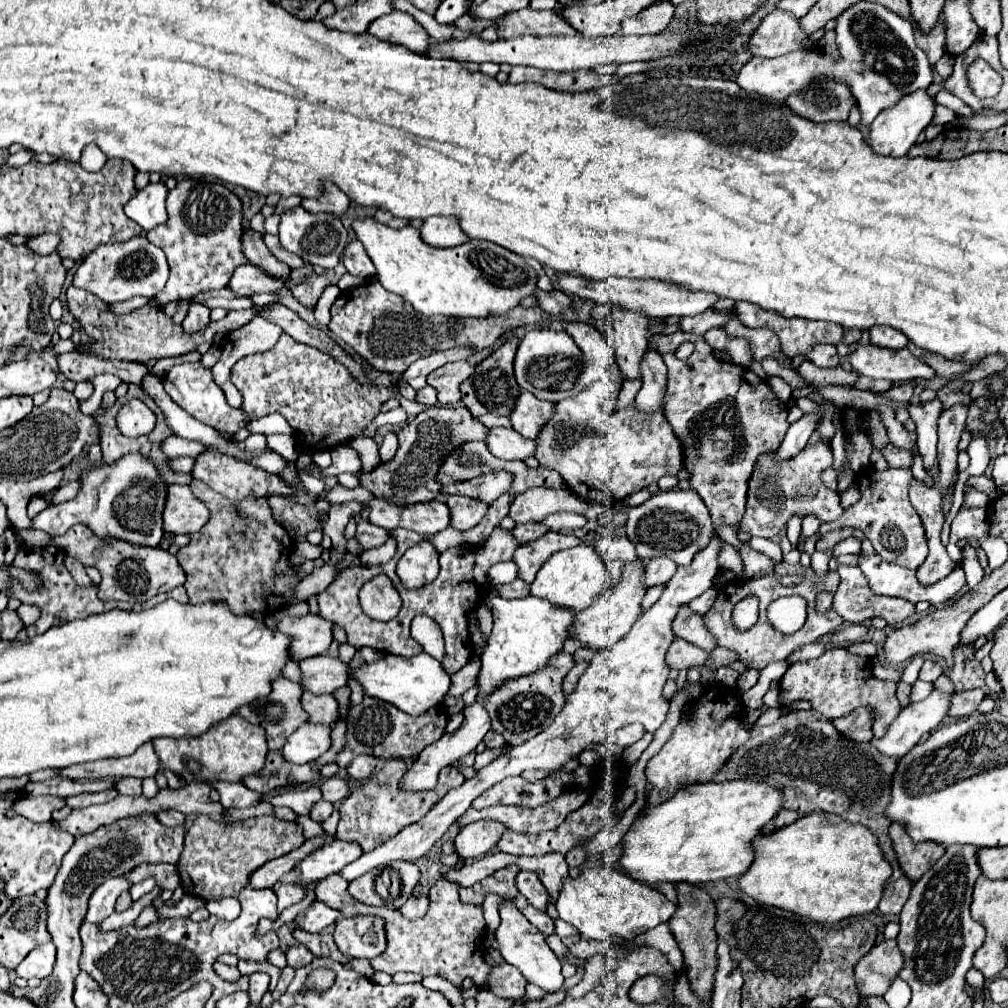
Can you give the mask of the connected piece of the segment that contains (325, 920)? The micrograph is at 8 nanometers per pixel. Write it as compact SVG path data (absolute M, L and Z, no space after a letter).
M314 901L306 913L300 913L296 917L296 927L310 933L320 933L322 929L334 925L340 919L340 915L342 913L338 913L338 909L330 909L330 905L322 901Z

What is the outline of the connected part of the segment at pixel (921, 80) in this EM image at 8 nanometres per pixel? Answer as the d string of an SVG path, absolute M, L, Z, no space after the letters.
M858 1L842 11L836 17L836 45L836 59L828 53L820 53L820 49L798 49L774 59L752 57L740 69L736 81L746 93L758 93L778 103L784 103L786 97L794 93L804 93L810 83L818 83L820 79L844 83L860 107L864 125L870 125L882 109L894 105L900 97L932 83L930 63L914 41L912 25L882 5Z

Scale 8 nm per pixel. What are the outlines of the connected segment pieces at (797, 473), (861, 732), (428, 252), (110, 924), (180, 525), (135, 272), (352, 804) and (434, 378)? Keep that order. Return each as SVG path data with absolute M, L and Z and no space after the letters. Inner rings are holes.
M818 441L808 445L790 461L774 461L774 453L766 453L766 457L758 457L758 465L754 465L754 473L750 477L746 515L740 521L740 531L764 539L778 539L790 521L790 517L814 515L822 523L838 519L844 509L840 507L840 497L836 491L826 489L822 485L820 475L826 469L832 469L832 449L828 441Z
M862 707L846 717L834 719L834 727L842 735L846 735L854 741L870 741L872 739L872 721L874 721L874 715L870 713L870 707Z
M356 219L352 227L374 261L382 287L400 295L426 317L498 317L536 293L538 273L524 261L524 257L496 243L474 239L452 249L436 249L426 245L420 239L418 229L410 225L390 229L374 219Z
M154 887L154 893L144 895L142 899L134 901L134 905L132 905L128 911L124 911L124 913L112 913L112 915L106 917L102 923L98 923L98 927L102 927L104 931L110 931L110 929L118 929L118 927L128 927L128 925L132 925L132 923L138 919L138 915L142 913L142 909L148 907L148 905L152 905L152 899L156 899L158 895L160 895L160 889Z
M170 485L166 491L164 531L194 533L200 531L210 517L208 507L198 501L188 485Z
M144 235L134 237L126 243L110 243L94 249L86 255L74 273L72 285L98 295L106 303L126 301L136 295L154 297L168 281L168 261L160 247L152 245Z
M388 761L382 765L382 771L372 775L370 781L366 781L362 787L354 789L342 803L340 803L340 823L338 823L338 839L344 841L356 841L364 851L370 851L382 843L386 843L394 833L402 831L406 825L412 825L412 821L420 821L428 807L434 807L450 789L460 787L464 783L464 775L460 769L448 765L442 769L438 777L438 785L432 791L400 791L400 777L404 775L406 765L402 761Z
M468 361L448 363L428 375L428 383L438 391L438 401L442 405L460 403L460 385L474 373L474 365Z

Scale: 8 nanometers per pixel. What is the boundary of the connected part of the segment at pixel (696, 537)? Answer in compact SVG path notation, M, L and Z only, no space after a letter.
M694 489L658 491L642 505L626 507L626 515L628 515L626 535L636 545L636 555L640 559L668 557L676 565L690 565L690 561L714 537L710 513L708 513L702 497L698 497L698 493L694 493Z

